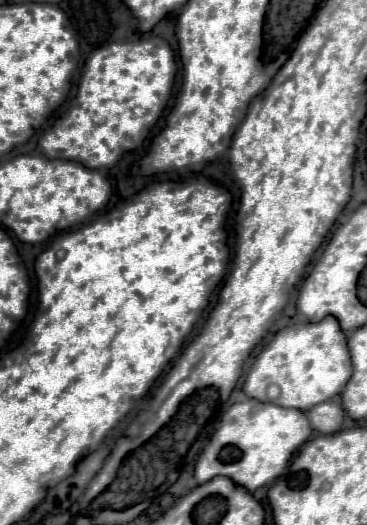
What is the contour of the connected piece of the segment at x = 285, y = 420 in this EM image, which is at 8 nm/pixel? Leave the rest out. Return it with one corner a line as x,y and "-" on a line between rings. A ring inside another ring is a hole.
256,399
234,403
222,415
222,423
216,429
216,435
212,435
200,453
194,477
198,483
206,483
216,475
224,475
252,493
284,473
292,453
310,437
310,433
310,423
298,409
284,409
274,403
262,403

